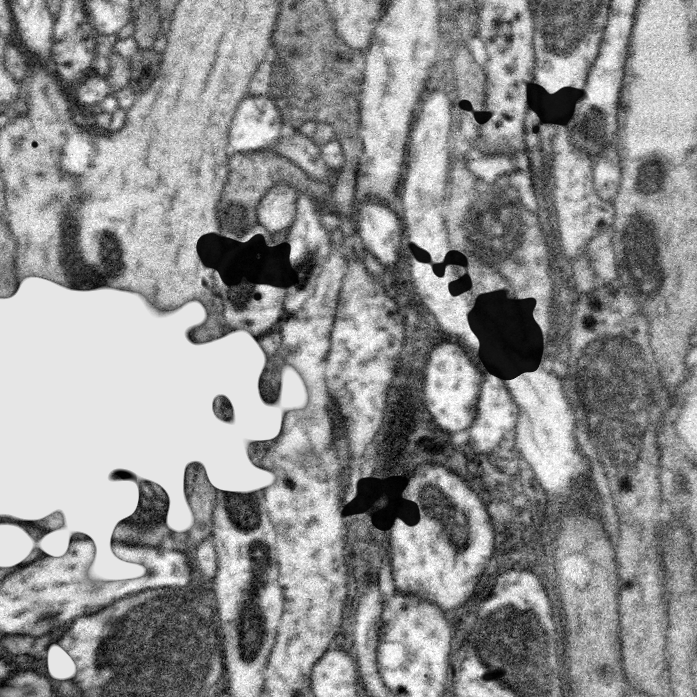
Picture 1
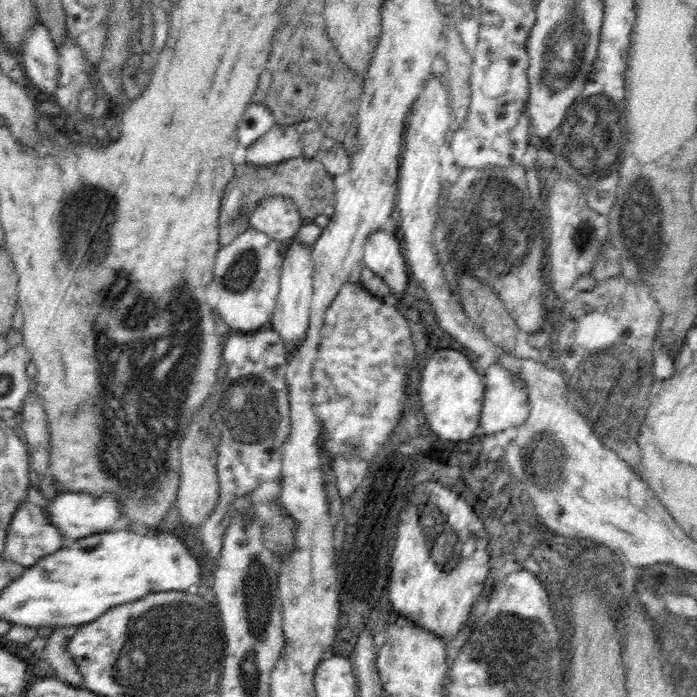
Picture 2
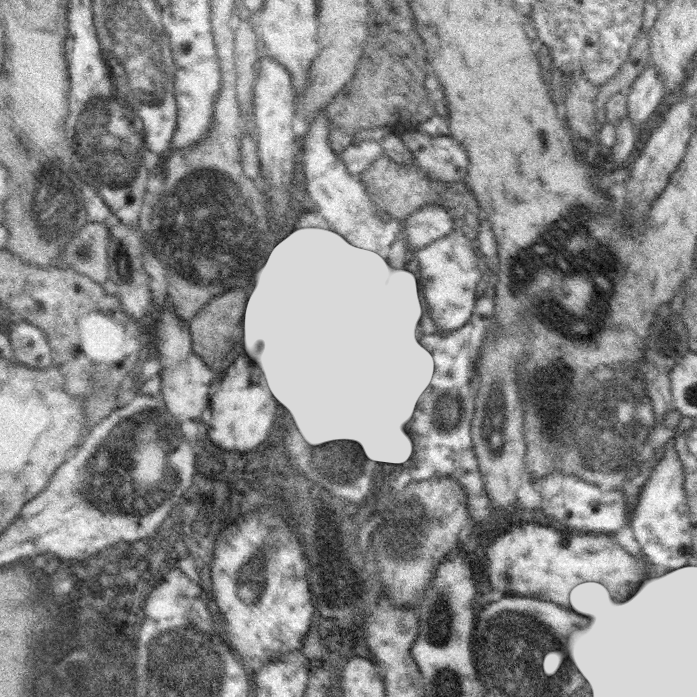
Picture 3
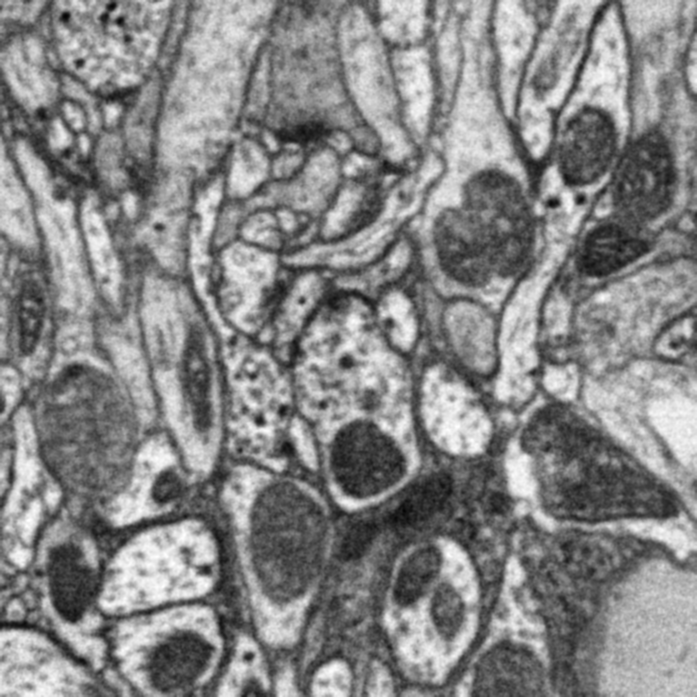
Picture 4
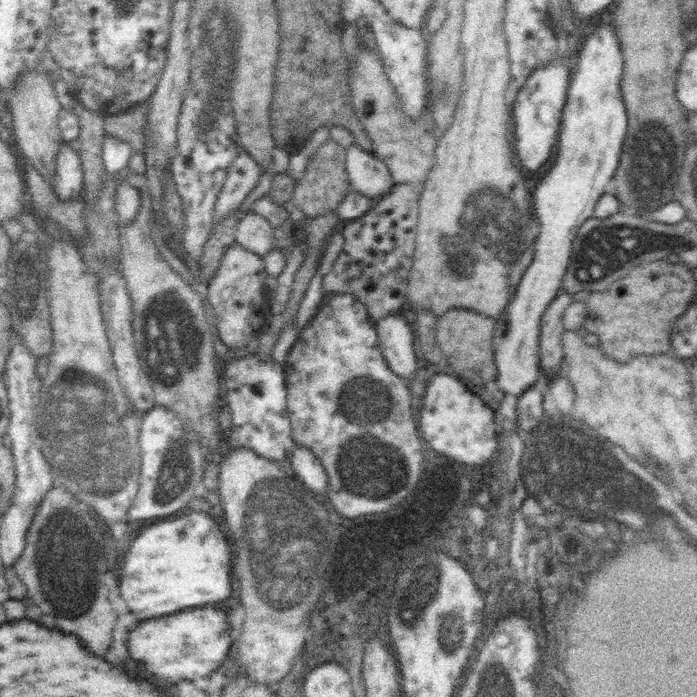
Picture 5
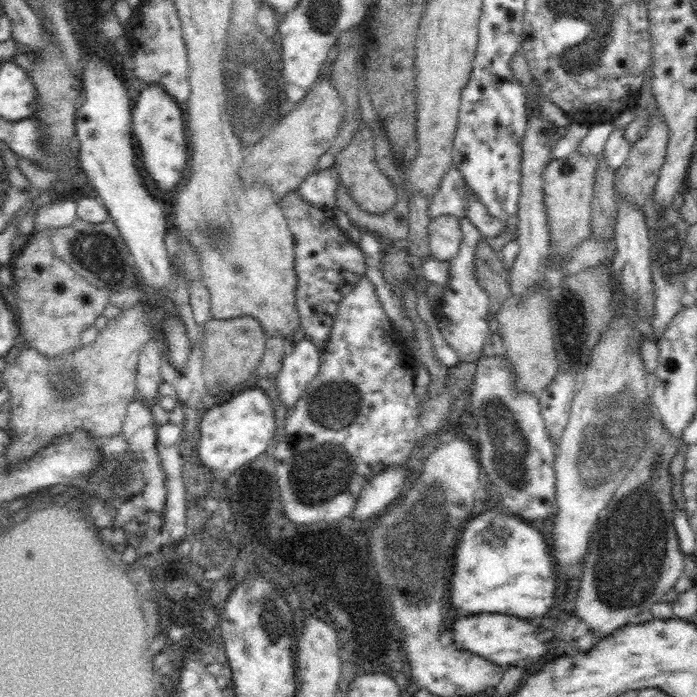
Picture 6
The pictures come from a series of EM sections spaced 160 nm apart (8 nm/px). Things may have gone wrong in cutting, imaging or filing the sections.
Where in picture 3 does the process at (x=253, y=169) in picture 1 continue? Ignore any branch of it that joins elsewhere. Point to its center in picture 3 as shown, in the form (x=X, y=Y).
(x=398, y=189)

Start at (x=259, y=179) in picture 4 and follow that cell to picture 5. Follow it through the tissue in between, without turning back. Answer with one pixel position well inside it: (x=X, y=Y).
(x=245, y=173)

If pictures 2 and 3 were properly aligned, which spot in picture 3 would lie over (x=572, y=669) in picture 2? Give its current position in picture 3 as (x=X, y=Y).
(x=124, y=669)

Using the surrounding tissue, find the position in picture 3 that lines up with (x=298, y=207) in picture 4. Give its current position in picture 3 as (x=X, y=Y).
(x=398, y=207)

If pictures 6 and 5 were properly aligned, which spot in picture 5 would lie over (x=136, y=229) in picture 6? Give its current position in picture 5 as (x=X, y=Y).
(x=560, y=229)

